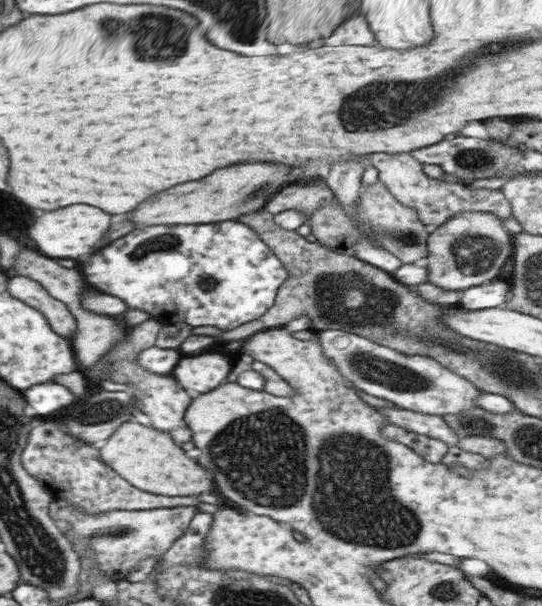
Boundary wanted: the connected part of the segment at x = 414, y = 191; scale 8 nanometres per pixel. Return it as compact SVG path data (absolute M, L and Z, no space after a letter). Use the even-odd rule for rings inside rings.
M371 153L366 160L372 162L379 171L379 181L388 188L388 191L402 205L411 207L418 214L418 219L424 225L444 225L451 217L463 211L485 211L500 219L508 219L513 215L511 205L500 189L473 189L466 183L445 182L428 177L423 172L423 163L420 163L410 153Z

